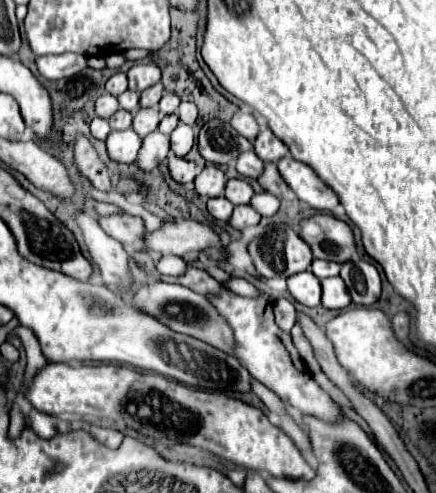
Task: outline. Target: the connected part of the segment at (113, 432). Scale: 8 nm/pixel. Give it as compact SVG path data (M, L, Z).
M99 427L101 429L101 435L99 435L99 441L111 449L117 449L123 441L123 433L119 433L117 429L105 429L105 427Z

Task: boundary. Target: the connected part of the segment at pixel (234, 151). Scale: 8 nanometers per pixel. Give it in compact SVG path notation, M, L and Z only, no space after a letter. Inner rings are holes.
M219 119L207 121L199 131L199 153L205 161L215 165L225 165L239 157L241 147L235 139L235 129L229 123L223 123Z

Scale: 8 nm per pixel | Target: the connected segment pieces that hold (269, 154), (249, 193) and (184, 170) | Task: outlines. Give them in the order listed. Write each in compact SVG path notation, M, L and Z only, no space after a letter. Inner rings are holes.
M263 129L257 139L255 139L255 153L265 161L265 163L277 163L281 161L287 153L289 153L289 147L277 139L271 129Z
M229 179L225 185L225 199L233 205L245 205L253 197L253 189L245 179Z
M169 155L167 161L169 161L169 173L171 173L171 177L177 183L191 183L197 177L197 173L199 173L197 165L191 163L191 161L187 161L187 159Z

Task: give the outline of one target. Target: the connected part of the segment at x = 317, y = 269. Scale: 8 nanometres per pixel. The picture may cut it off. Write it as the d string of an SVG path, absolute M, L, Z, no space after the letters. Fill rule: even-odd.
M313 259L311 263L311 271L317 279L325 279L325 277L335 277L339 275L339 269L341 265L339 263L333 263L333 261L319 261L319 259Z

